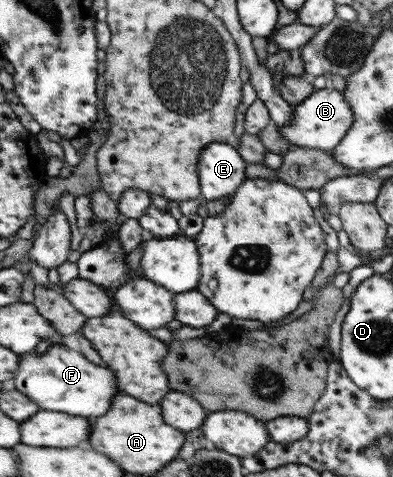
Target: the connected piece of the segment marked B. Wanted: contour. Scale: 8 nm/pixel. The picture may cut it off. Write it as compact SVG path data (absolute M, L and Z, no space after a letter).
M330 87L316 89L306 100L295 106L293 121L281 127L281 133L295 148L314 148L330 152L344 136L352 122L352 111L342 93Z

